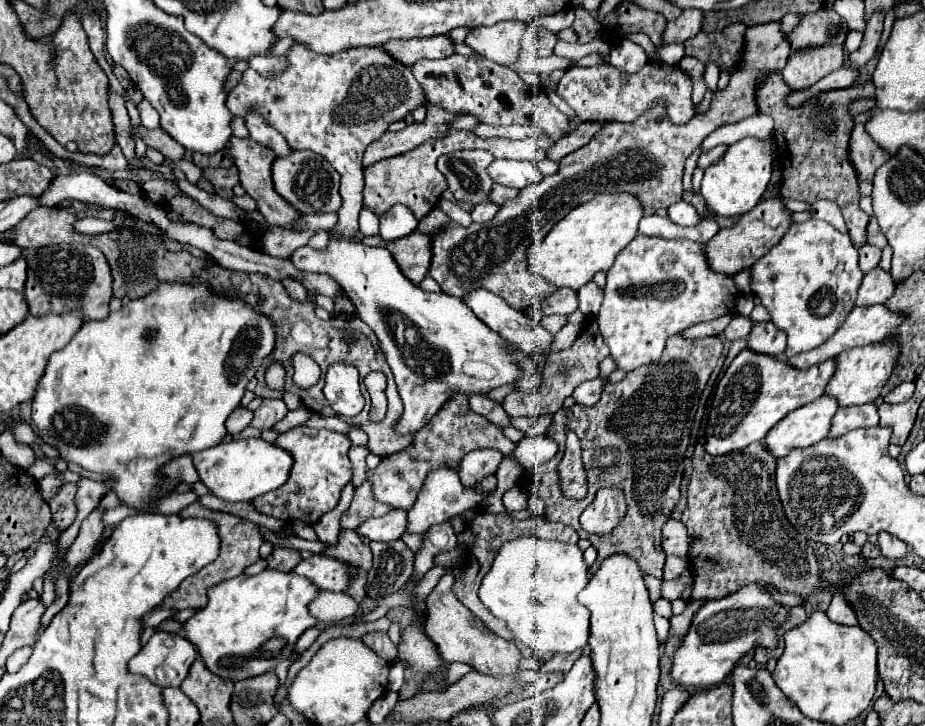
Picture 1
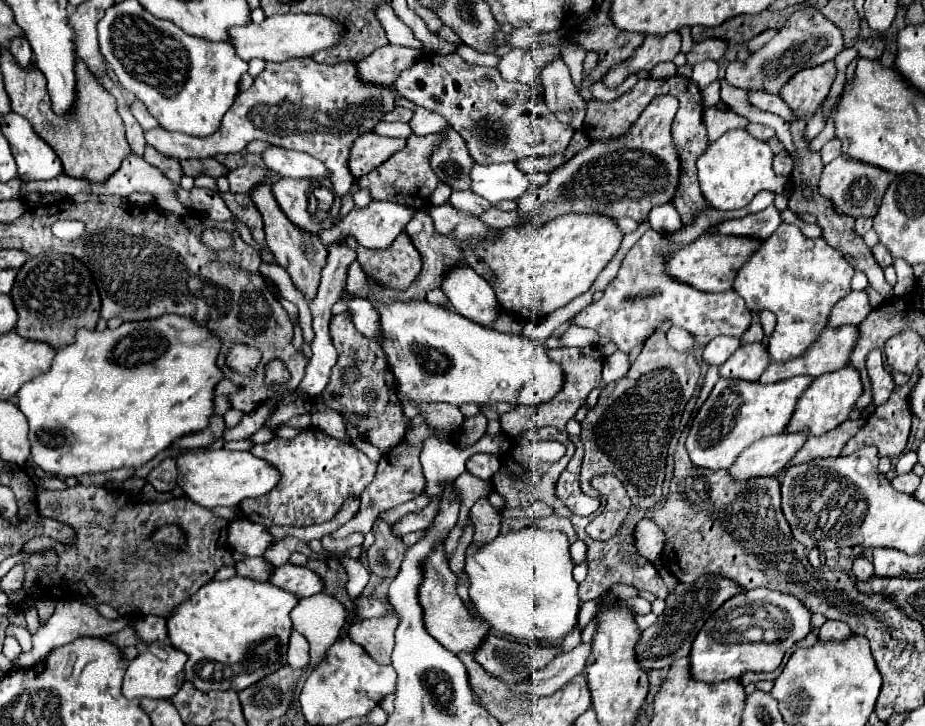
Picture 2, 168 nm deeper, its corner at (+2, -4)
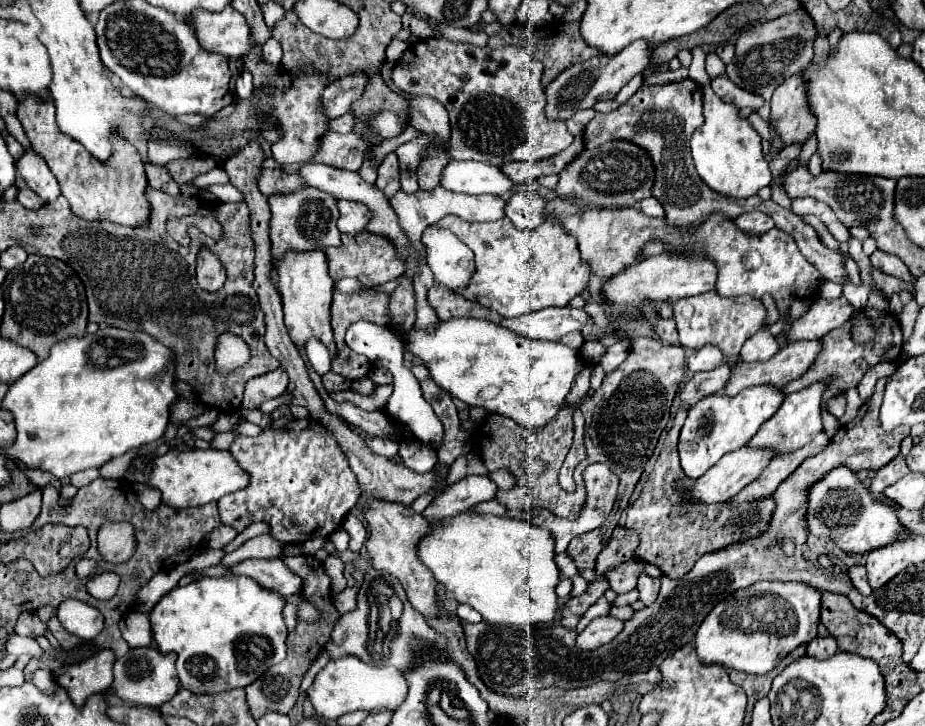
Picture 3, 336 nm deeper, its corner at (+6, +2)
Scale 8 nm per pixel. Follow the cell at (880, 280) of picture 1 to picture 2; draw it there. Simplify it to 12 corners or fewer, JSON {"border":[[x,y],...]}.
{"border":[[865,290],[849,292],[827,326],[861,324],[871,312]]}

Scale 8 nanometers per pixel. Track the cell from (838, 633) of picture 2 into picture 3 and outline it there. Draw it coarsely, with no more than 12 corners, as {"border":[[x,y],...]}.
{"border":[[833,636],[815,638],[807,646],[813,658],[829,658],[837,652]]}

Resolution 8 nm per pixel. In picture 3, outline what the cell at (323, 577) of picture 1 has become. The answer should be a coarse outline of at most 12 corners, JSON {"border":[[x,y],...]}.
{"border":[[281,558],[243,560],[229,568],[263,588],[289,598],[301,578]]}

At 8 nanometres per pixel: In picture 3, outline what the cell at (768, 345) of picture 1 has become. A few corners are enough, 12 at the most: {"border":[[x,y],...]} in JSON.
{"border":[[731,366],[693,374],[679,394],[683,406],[721,394]]}

